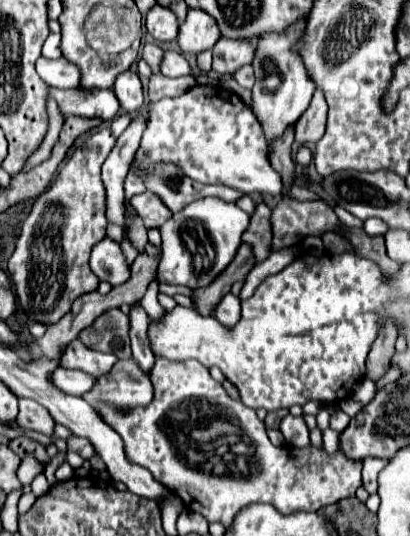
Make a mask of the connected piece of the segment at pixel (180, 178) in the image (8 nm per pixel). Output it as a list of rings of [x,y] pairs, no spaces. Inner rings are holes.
[[[156,164],[148,174],[140,174],[144,180],[144,186],[148,192],[160,196],[160,200],[172,210],[178,212],[180,208],[188,206],[194,200],[200,200],[204,196],[216,196],[228,202],[240,200],[244,194],[238,190],[232,190],[230,186],[204,186],[188,176],[182,174],[182,170],[176,164]]]

